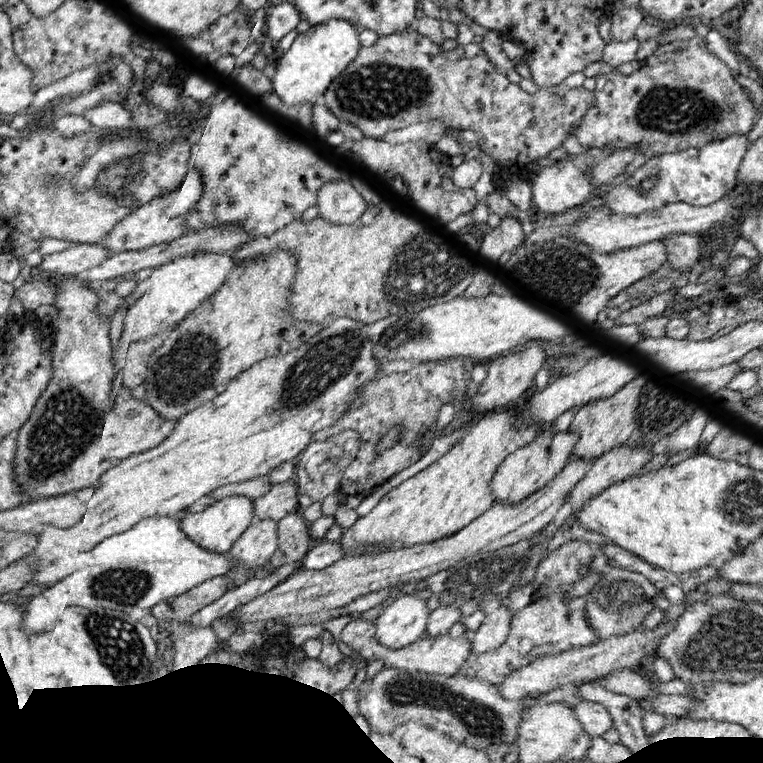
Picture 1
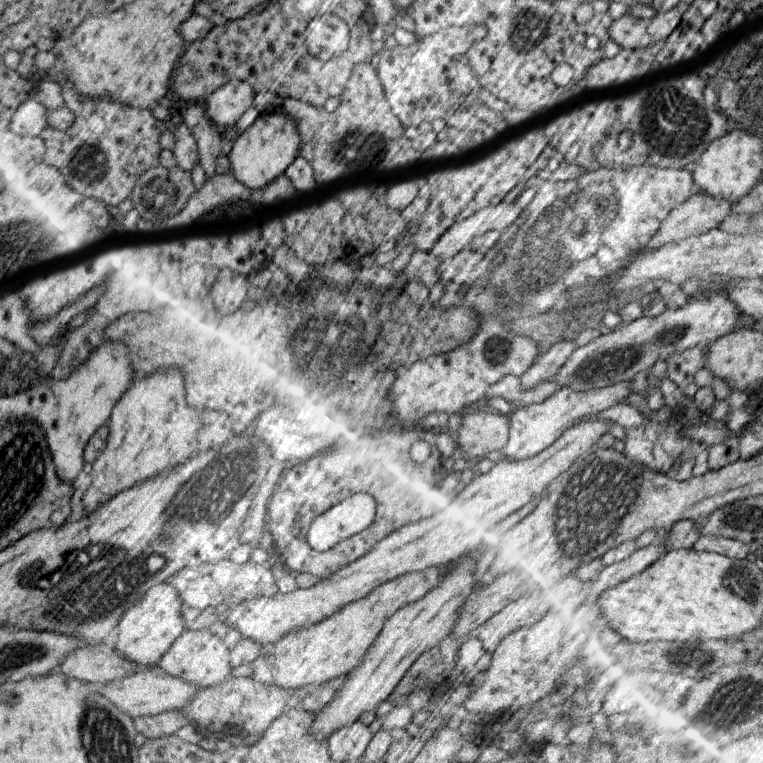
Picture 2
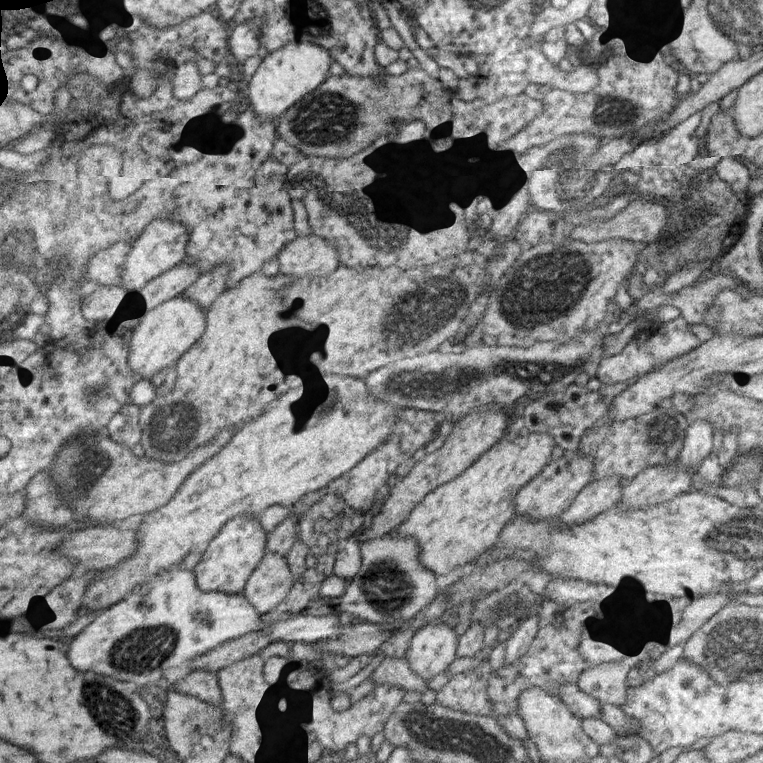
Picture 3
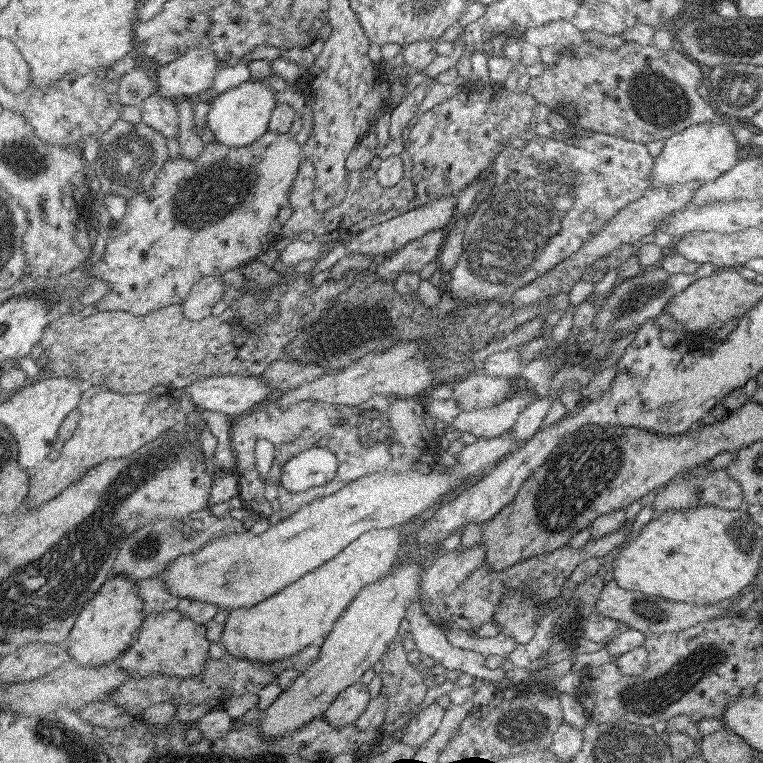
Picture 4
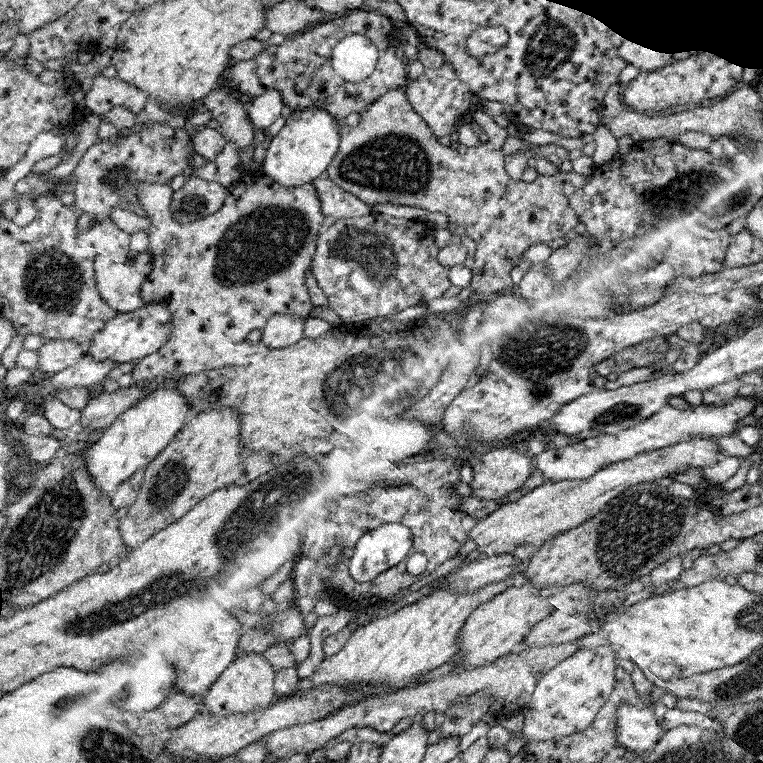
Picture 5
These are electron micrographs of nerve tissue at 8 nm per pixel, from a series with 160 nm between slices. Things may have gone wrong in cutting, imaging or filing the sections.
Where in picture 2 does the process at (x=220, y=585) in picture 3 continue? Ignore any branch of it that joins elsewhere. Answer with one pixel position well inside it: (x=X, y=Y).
(x=147, y=633)

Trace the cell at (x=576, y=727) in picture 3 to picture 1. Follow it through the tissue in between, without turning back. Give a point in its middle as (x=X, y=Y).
(x=549, y=734)

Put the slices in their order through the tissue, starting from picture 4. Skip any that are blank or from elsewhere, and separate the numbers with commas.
4, 2, 5, 1, 3

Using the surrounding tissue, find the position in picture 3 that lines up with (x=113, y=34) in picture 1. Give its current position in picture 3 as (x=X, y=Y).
(x=50, y=88)

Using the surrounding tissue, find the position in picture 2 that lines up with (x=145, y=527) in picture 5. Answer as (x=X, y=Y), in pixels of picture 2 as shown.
(x=116, y=480)

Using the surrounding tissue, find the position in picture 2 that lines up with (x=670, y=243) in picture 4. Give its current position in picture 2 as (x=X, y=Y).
(x=678, y=287)

